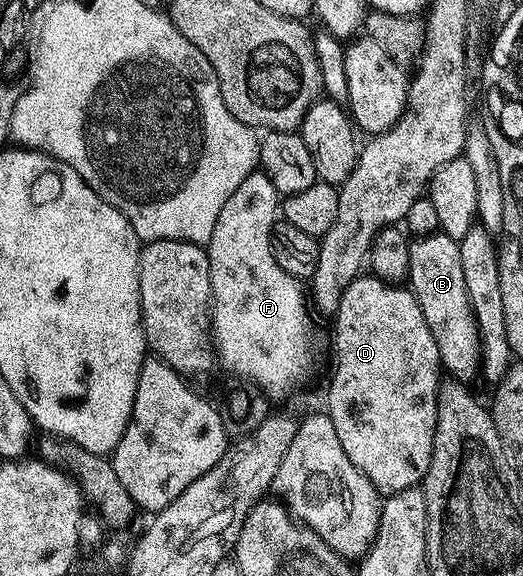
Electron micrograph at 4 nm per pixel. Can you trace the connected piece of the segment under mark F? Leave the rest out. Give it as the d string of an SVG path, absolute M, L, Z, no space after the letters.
M256 172L245 176L245 180L241 180L241 185L237 187L237 192L233 192L233 196L229 196L229 200L225 200L225 208L221 208L221 216L217 216L217 224L213 224L213 236L205 243L211 273L211 332L218 365L224 366L229 373L236 374L239 377L236 379L259 387L271 400L283 398L286 394L301 389L315 374L315 326L311 323L310 312L307 311L307 304L309 308L308 291L300 279L295 278L285 268L281 268L281 264L277 264L271 247L271 228L277 221L277 207L280 202L281 195L277 192L277 188L273 188L273 180L269 180L267 174Z

